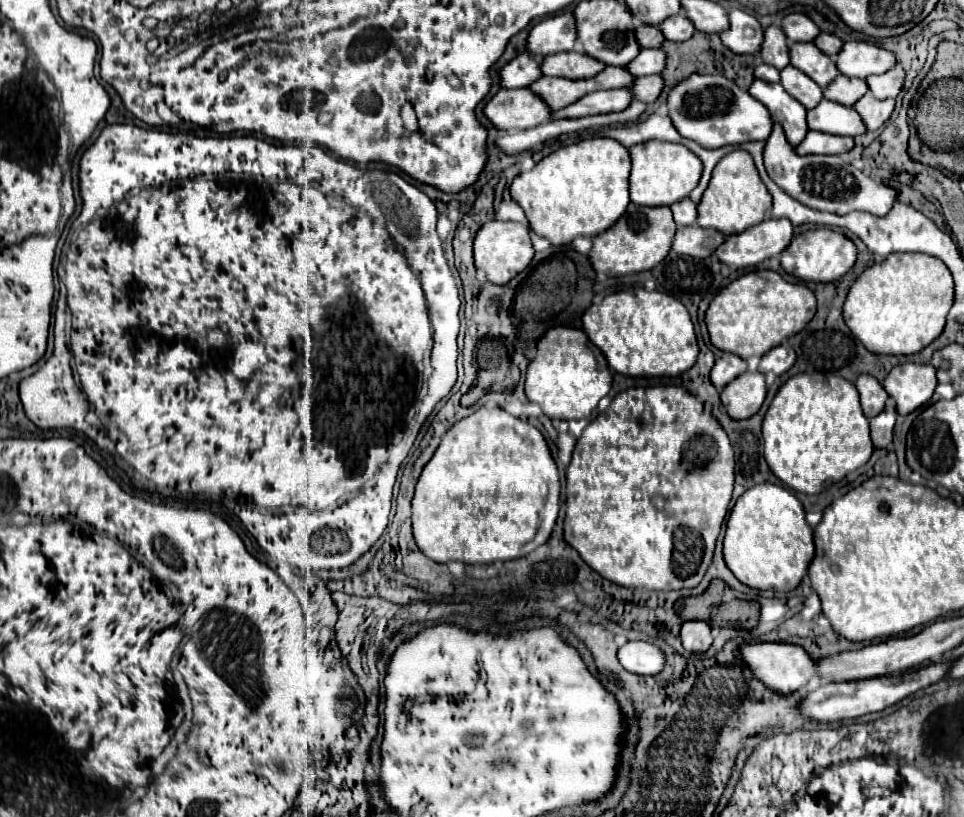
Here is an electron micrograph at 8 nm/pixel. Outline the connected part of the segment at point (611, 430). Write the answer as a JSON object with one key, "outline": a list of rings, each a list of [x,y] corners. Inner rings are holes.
{"outline":[[[659,385],[659,387],[649,387],[643,389],[641,405],[639,405],[639,387],[637,389],[627,389],[619,393],[613,403],[599,413],[583,431],[579,437],[575,451],[573,451],[573,461],[567,467],[567,515],[565,515],[565,541],[579,551],[583,561],[591,565],[599,575],[605,579],[625,585],[625,587],[645,587],[645,589],[683,589],[683,587],[697,587],[713,559],[713,549],[715,541],[721,531],[721,523],[727,515],[727,507],[731,501],[733,493],[733,481],[735,481],[735,459],[733,459],[733,447],[729,443],[729,437],[725,429],[719,425],[719,421],[703,409],[703,403],[691,395],[687,389],[677,387],[677,385]]]}

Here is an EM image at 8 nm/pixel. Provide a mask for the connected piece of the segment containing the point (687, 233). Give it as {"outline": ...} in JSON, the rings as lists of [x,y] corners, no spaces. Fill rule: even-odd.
{"outline":[[[699,225],[679,227],[673,241],[673,251],[691,257],[709,257],[725,241],[717,229],[705,229]]]}

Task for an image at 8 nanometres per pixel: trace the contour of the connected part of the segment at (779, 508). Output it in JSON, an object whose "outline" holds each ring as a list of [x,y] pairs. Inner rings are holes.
{"outline":[[[759,485],[751,487],[747,495],[741,495],[729,515],[727,521],[727,531],[725,531],[725,541],[723,541],[723,555],[727,567],[733,571],[733,575],[755,589],[763,591],[793,591],[801,579],[807,575],[809,563],[813,561],[815,555],[815,545],[813,545],[813,529],[805,521],[805,509],[797,501],[795,495],[791,495],[787,489],[779,485]]]}

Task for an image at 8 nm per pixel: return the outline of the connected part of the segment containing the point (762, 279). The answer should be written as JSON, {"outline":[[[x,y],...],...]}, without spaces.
{"outline":[[[759,269],[759,271],[751,271],[751,273],[735,279],[733,283],[729,283],[725,289],[719,291],[707,309],[705,323],[707,323],[713,347],[739,355],[741,359],[749,359],[751,355],[757,355],[757,357],[765,355],[767,351],[771,351],[773,347],[777,347],[791,335],[803,331],[803,327],[807,327],[807,323],[813,319],[813,315],[815,315],[815,295],[807,285],[789,283],[771,269]]]}

